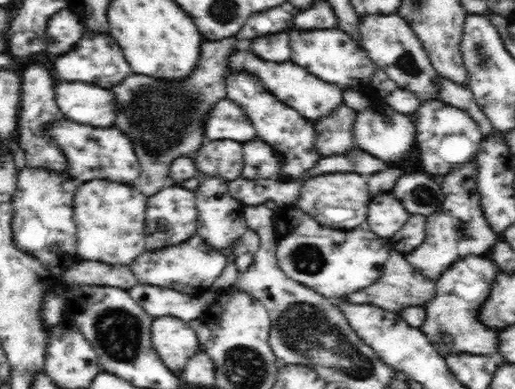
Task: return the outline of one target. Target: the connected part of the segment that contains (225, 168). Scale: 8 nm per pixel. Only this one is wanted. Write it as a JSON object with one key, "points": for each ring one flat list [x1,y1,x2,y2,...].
{"points":[[230,139,210,141,193,160,196,161,194,166,201,178,234,181,243,172,243,143]]}

